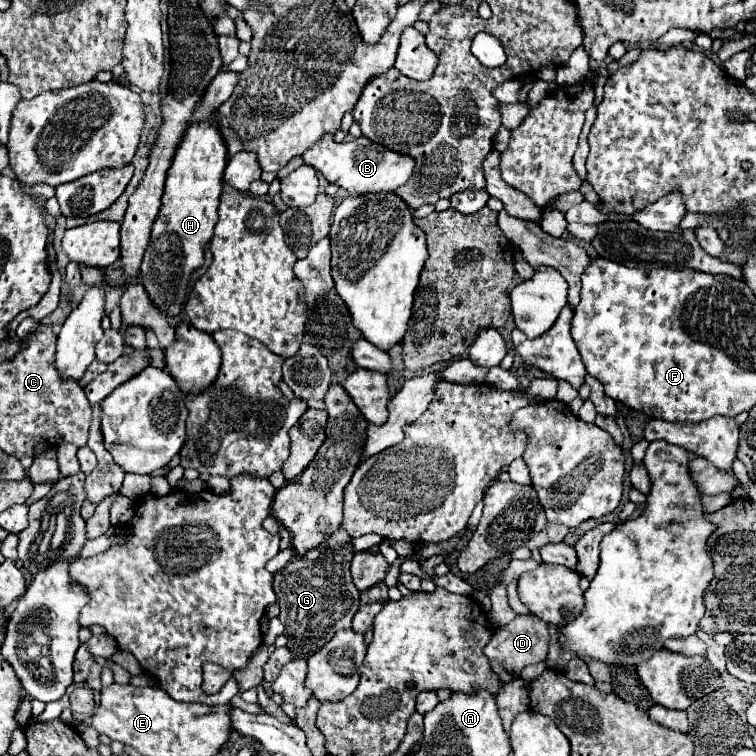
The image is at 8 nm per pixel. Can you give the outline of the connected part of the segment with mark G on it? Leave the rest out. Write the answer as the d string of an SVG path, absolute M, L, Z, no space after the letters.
M343 543L337 549L323 549L317 561L301 565L301 559L295 559L275 573L273 587L281 607L279 619L285 625L283 635L287 637L287 647L293 651L293 659L309 655L333 639L337 631L351 627L351 619L359 609L359 591L349 571L351 559L353 551Z

